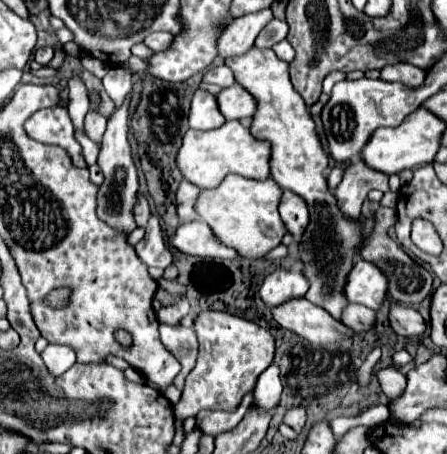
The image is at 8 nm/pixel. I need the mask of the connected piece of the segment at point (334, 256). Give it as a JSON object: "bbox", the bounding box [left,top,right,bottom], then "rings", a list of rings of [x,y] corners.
{"bbox":[224,47,362,319],"rings":[[[252,47],[240,57],[228,57],[224,63],[232,69],[236,83],[240,83],[256,99],[256,113],[252,115],[250,133],[256,139],[270,143],[270,169],[274,181],[282,189],[298,193],[308,203],[310,225],[302,243],[298,245],[300,259],[306,265],[304,275],[312,285],[312,295],[306,295],[306,299],[326,309],[334,319],[340,319],[340,313],[348,303],[346,297],[342,297],[342,285],[346,283],[346,273],[350,273],[352,257],[362,243],[360,223],[342,217],[336,207],[336,199],[326,185],[324,169],[328,167],[328,155],[320,145],[306,103],[290,83],[288,63],[278,59],[272,49],[258,47]]]}

